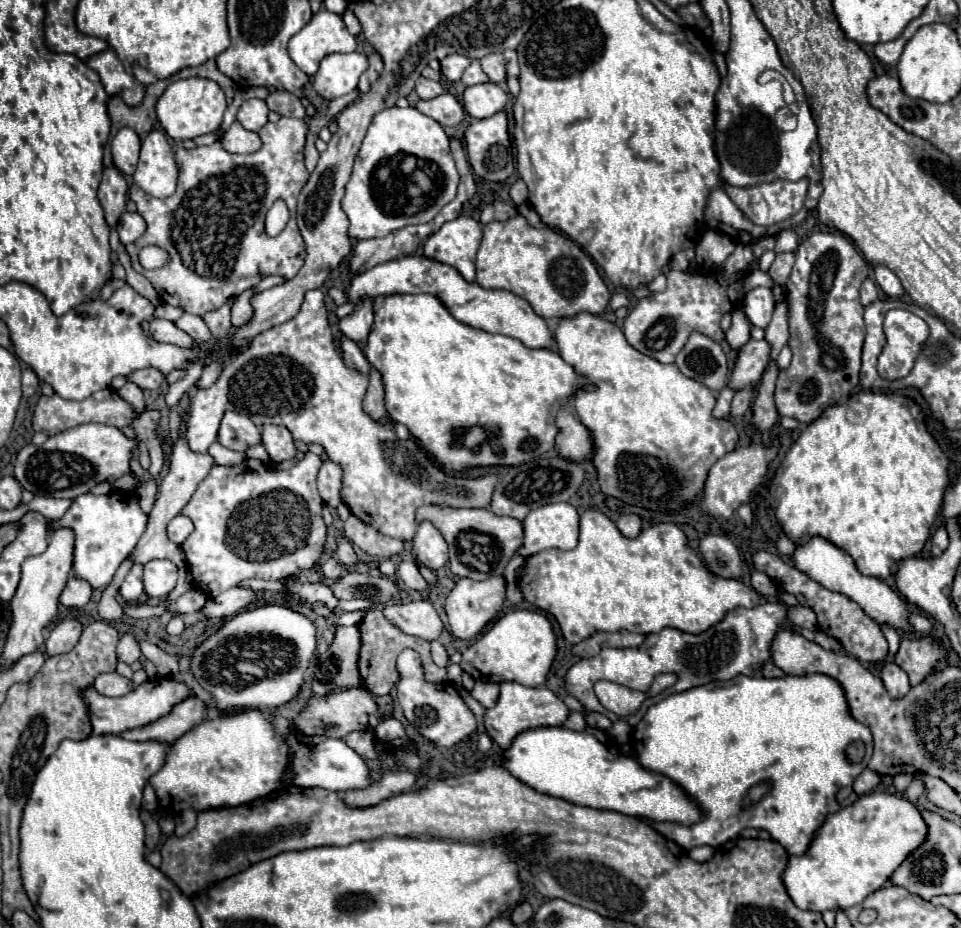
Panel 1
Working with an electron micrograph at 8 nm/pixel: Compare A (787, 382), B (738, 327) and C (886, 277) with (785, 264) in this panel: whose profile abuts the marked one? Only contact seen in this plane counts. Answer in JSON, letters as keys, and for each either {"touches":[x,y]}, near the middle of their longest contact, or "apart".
{"A":{"touches":[789,275]},"B":"apart","C":"apart"}

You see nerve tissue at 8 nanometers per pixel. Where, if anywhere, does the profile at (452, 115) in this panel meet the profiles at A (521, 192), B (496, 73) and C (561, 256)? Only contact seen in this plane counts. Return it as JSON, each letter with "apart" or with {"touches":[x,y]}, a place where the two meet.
{"A":"apart","B":"apart","C":"apart"}

